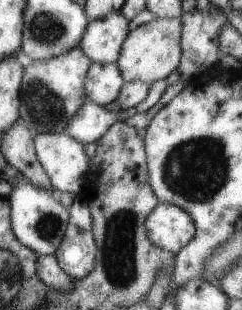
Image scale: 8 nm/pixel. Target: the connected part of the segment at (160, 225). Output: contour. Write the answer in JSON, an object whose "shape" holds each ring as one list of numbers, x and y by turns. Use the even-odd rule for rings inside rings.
{"shape":[[158,202,143,223,146,237,166,255,177,251,194,237,195,227,189,213,172,204]]}

